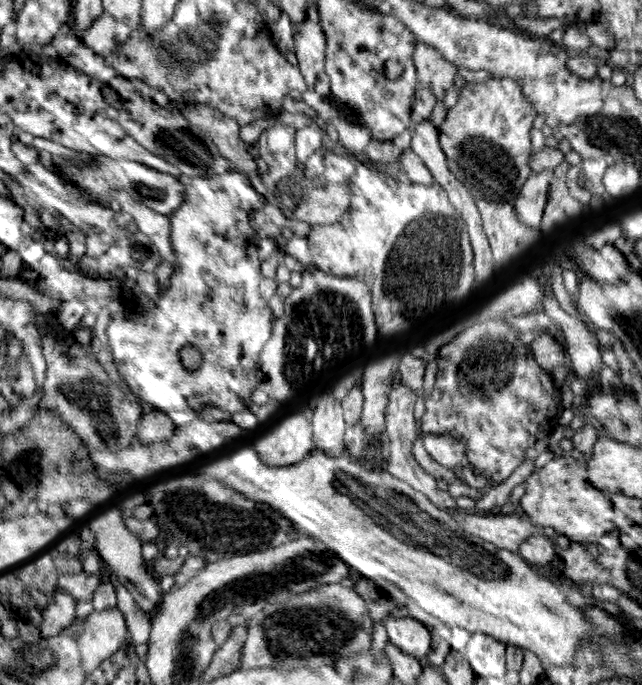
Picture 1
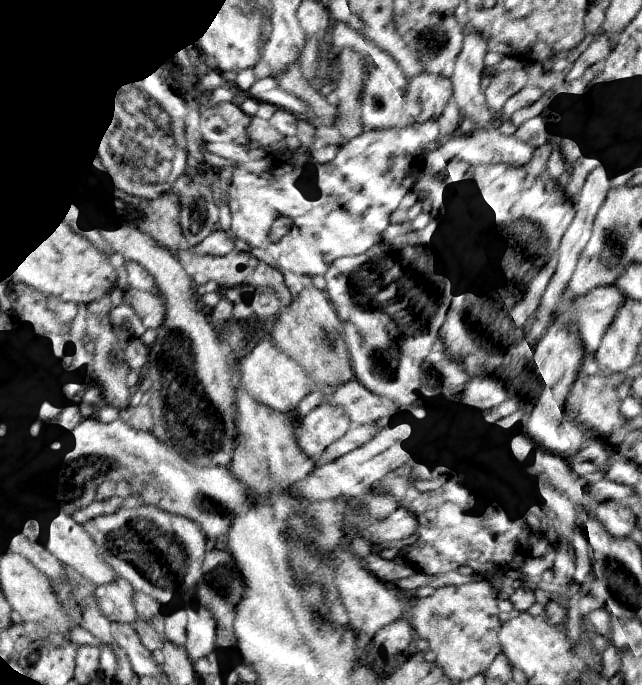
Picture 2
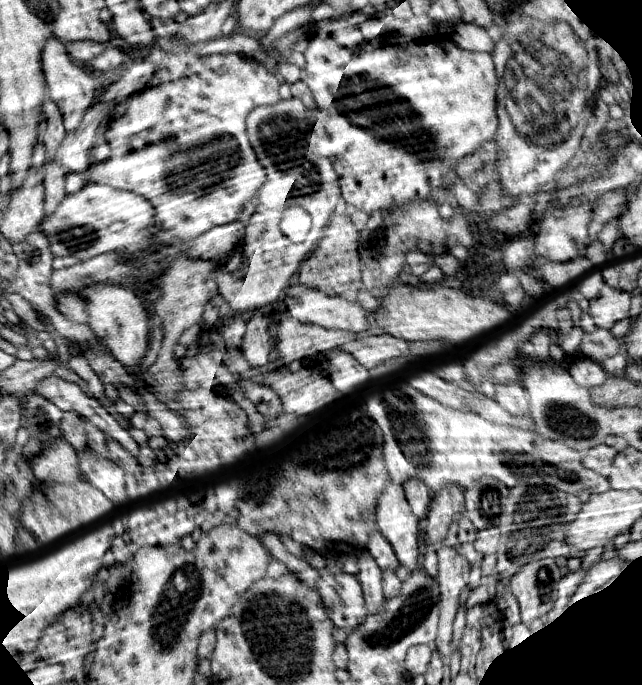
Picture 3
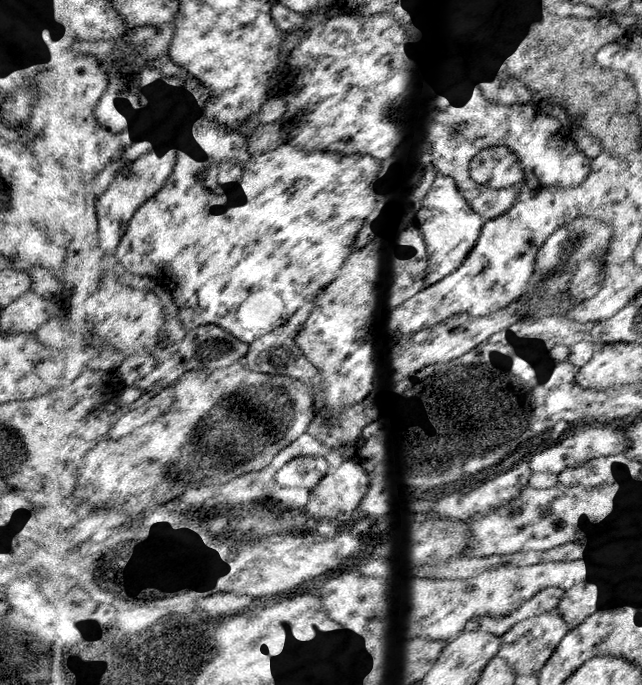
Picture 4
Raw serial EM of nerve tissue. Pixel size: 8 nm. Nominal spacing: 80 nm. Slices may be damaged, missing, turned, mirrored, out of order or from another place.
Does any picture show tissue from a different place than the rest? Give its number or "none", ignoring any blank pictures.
4

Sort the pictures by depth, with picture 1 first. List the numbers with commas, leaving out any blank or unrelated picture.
1, 2, 3

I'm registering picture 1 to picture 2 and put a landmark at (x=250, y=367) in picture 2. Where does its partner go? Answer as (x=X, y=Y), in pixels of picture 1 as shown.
(x=256, y=462)

